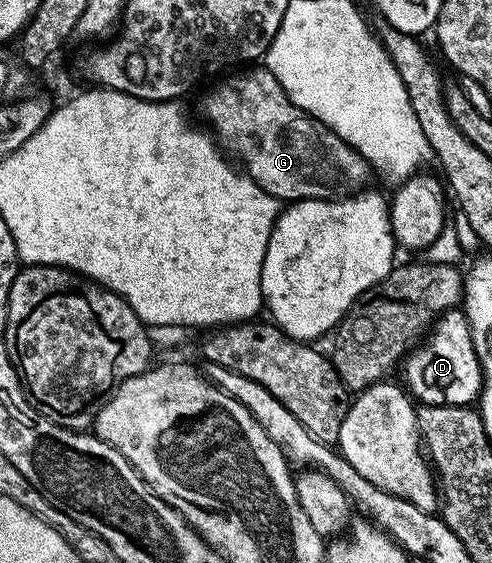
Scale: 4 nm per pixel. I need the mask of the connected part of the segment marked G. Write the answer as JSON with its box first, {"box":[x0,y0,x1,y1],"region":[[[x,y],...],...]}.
{"box":[204,66,369,201],"region":[[[256,66],[244,69],[241,75],[229,74],[224,77],[229,79],[221,78],[216,81],[221,83],[213,82],[213,87],[204,95],[204,115],[209,123],[207,126],[218,140],[219,146],[229,156],[237,155],[248,166],[245,167],[246,174],[266,193],[281,201],[346,199],[349,195],[365,190],[369,186],[369,163],[351,145],[342,141],[338,133],[329,131],[313,115],[307,115],[300,107],[294,106],[286,89],[282,89],[278,77],[274,77],[267,66]]]}

